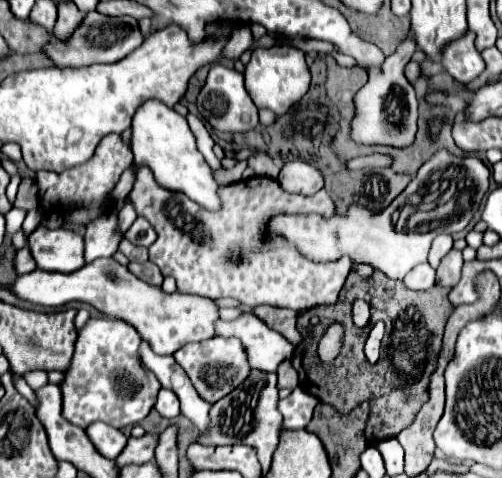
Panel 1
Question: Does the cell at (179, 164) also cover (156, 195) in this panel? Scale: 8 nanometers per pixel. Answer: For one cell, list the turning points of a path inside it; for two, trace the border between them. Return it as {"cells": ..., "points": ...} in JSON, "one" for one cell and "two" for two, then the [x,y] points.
{"cells":"two","points":[[136,166],[150,168],[156,182],[160,186],[172,192],[181,192],[188,196],[190,200],[197,202],[202,208],[212,212]]}

